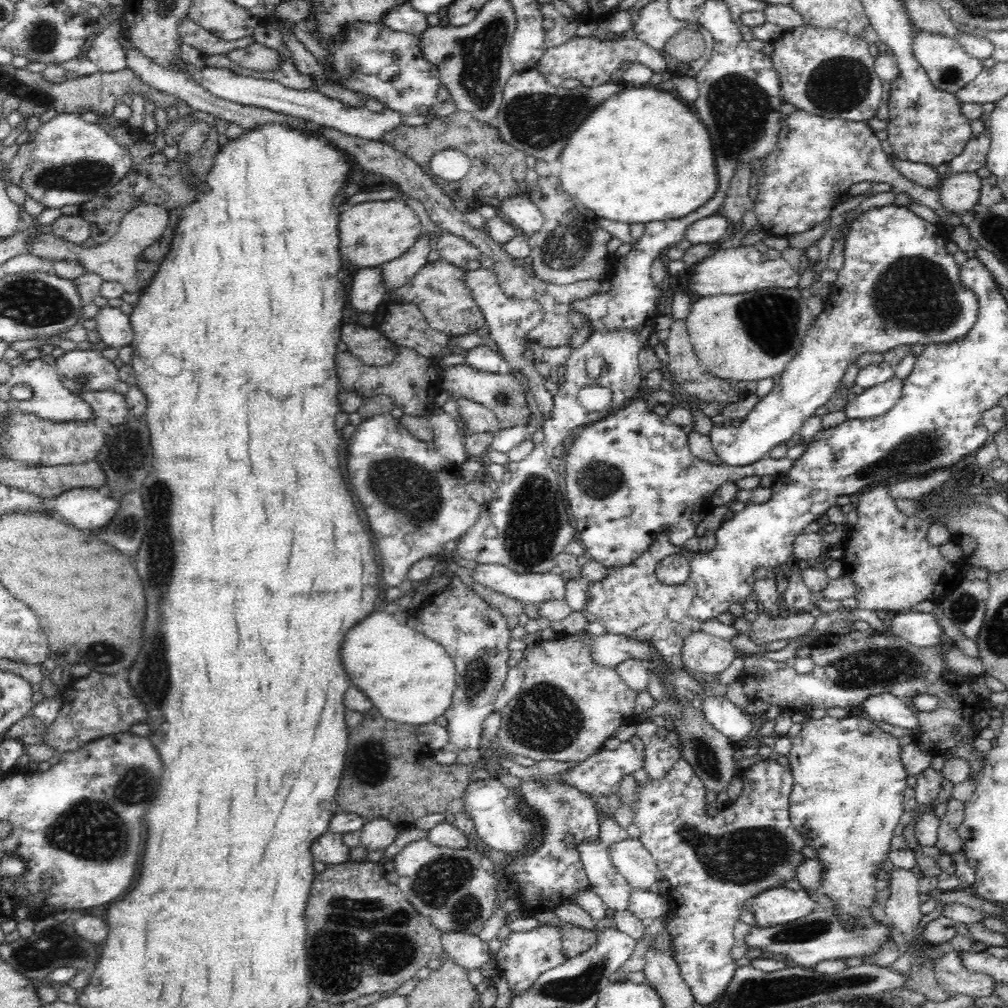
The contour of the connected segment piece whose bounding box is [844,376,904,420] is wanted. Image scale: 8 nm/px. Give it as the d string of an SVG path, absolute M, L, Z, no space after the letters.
M894 376L890 382L882 382L874 388L866 388L856 400L852 400L846 406L848 420L870 420L878 418L894 408L894 404L900 400L904 388L904 380Z

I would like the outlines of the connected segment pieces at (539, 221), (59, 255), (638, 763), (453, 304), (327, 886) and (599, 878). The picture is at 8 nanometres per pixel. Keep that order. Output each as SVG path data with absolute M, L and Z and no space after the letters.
M510 196L502 202L500 208L496 208L498 216L504 218L508 224L512 224L516 230L522 230L524 236L532 236L538 232L544 224L542 210L530 200L530 196Z
M146 204L146 206L136 206L134 210L130 210L122 222L118 224L118 230L116 234L106 242L106 244L98 244L94 248L82 248L82 244L74 244L74 242L66 242L64 236L56 236L54 232L52 234L42 234L42 236L36 236L32 238L30 246L28 246L28 254L34 254L36 258L42 258L42 260L52 260L52 262L58 262L58 260L72 260L72 262L78 262L86 274L92 272L92 274L100 274L106 282L114 280L114 282L120 282L126 292L130 294L140 294L140 284L136 280L136 264L138 264L138 256L150 246L154 244L162 232L166 230L166 222L170 218L170 212L162 206L156 206L156 204Z
M632 736L628 742L622 742L616 750L598 750L596 754L592 754L590 758L586 758L584 762L580 762L578 766L574 766L574 770L558 776L564 784L570 784L582 792L590 792L594 794L596 798L602 794L610 794L612 790L616 792L616 788L620 790L620 782L624 780L624 776L628 774L636 774L636 770L644 768L644 752L646 752L646 746L642 742L640 736Z
M436 260L432 264L426 264L404 288L392 292L390 298L418 306L426 316L426 322L432 326L432 330L438 330L448 338L476 334L482 326L486 326L486 316L482 314L482 308L474 300L474 294L466 280L468 280L466 268L458 268Z
M344 862L342 866L326 866L324 872L316 874L314 876L314 884L312 884L312 892L310 892L310 902L306 906L306 926L308 926L308 936L306 936L306 954L308 954L308 964L310 964L310 994L312 994L312 1000L322 1004L322 1002L328 1002L330 1006L342 1006L346 1002L356 1002L360 1000L362 996L370 996L374 992L388 992L388 990L398 990L404 982L408 982L410 978L416 976L418 970L422 968L428 968L428 964L432 960L438 960L438 958L446 958L444 954L444 944L442 944L442 934L440 930L432 924L430 918L422 916L408 900L406 900L406 894L402 894L402 890L398 888L398 884L390 884L386 878L384 878L386 870L382 864L376 864L376 862Z
M600 840L584 842L580 846L580 856L594 892L604 900L606 908L618 912L630 906L632 886L612 864L608 850L610 848L606 848Z

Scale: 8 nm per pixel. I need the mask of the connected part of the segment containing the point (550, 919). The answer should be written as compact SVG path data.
M522 910L522 918L536 918L542 926L558 926L564 934L564 952L570 958L588 952L598 942L598 934L600 934L598 930L586 930L586 928L566 924L560 918L556 918L554 912L536 912L532 916L526 916Z

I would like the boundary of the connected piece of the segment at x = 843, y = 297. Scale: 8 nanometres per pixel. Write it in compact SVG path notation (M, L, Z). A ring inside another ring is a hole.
M896 204L870 208L866 214L858 216L848 230L844 266L838 272L838 280L830 286L824 312L812 322L812 328L804 336L802 348L788 362L774 390L764 396L752 412L748 412L744 422L738 428L726 422L708 434L716 458L722 460L724 466L746 468L766 458L778 444L786 444L786 440L790 440L794 434L800 434L804 422L814 416L820 406L830 402L832 392L838 390L836 382L844 378L848 364L856 362L862 354L888 354L898 346L912 346L918 342L924 346L948 346L964 338L978 320L980 304L972 288L960 282L960 268L956 266L954 256L946 250L946 244L950 242L948 236L950 232L946 232L944 226L930 224L908 208Z

